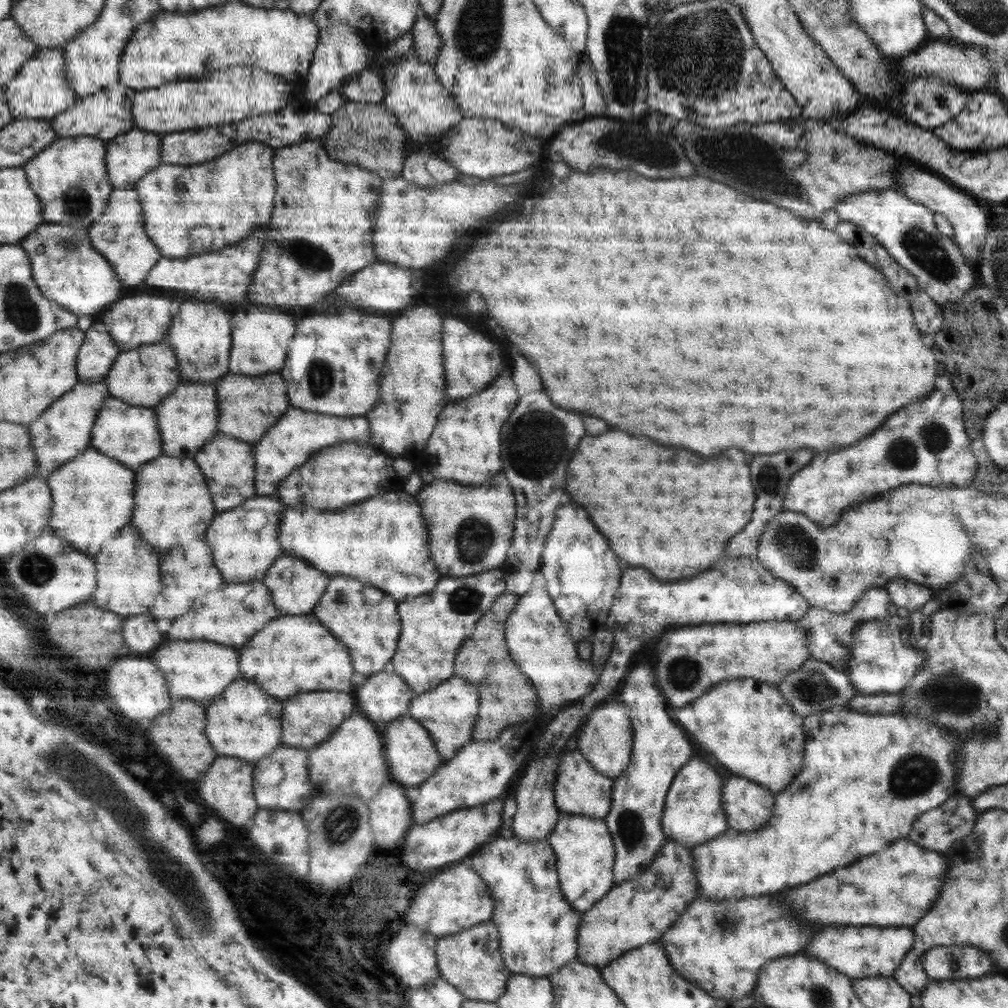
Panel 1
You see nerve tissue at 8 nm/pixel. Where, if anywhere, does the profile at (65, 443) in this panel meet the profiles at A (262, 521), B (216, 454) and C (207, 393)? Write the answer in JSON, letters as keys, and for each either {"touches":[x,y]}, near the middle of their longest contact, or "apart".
{"A":"apart","B":"apart","C":"apart"}

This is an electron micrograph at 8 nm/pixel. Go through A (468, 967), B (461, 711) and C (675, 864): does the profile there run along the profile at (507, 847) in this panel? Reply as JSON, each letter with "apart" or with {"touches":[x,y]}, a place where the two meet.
{"A":{"touches":[498,946]},"B":"apart","C":{"touches":[576,935]}}

